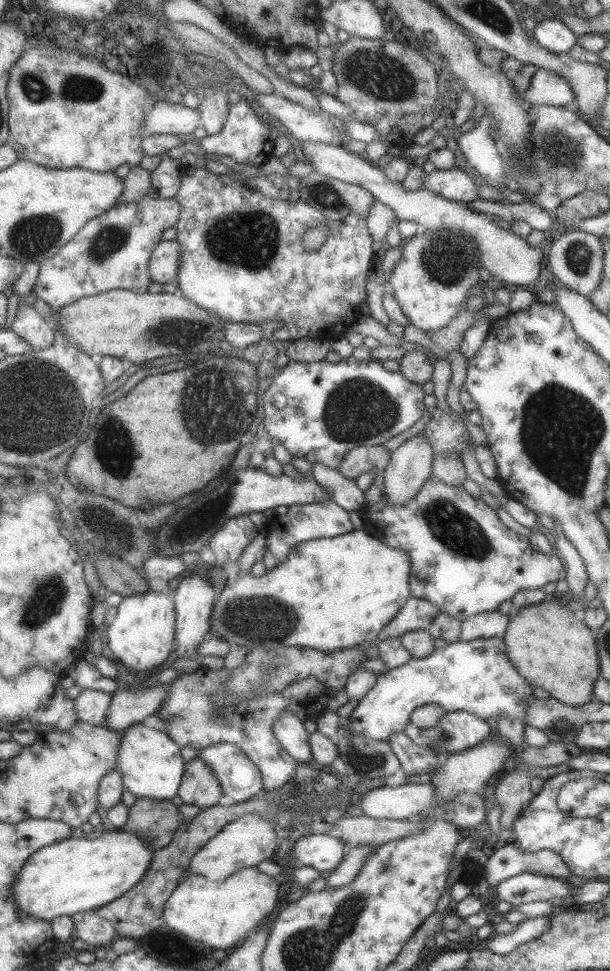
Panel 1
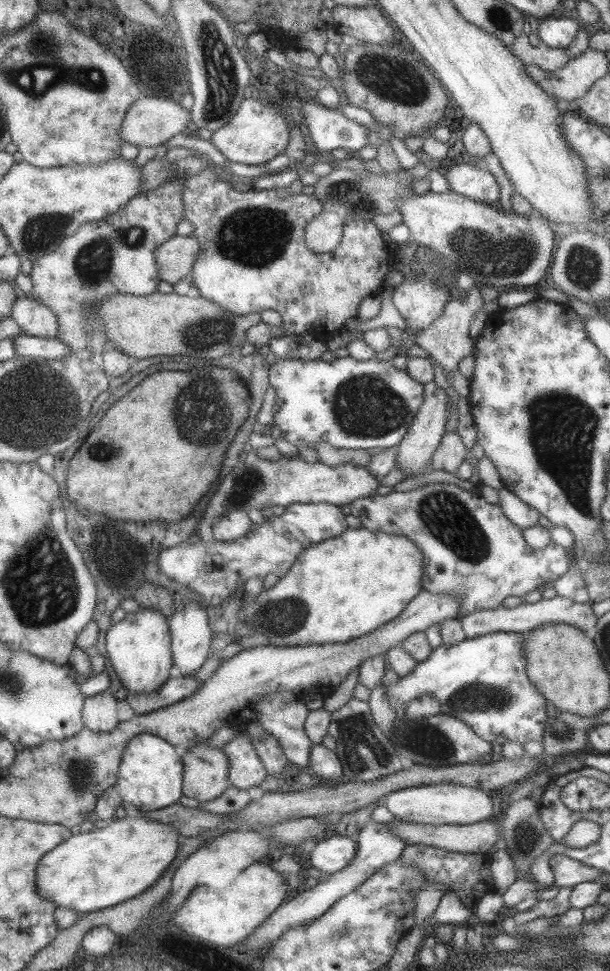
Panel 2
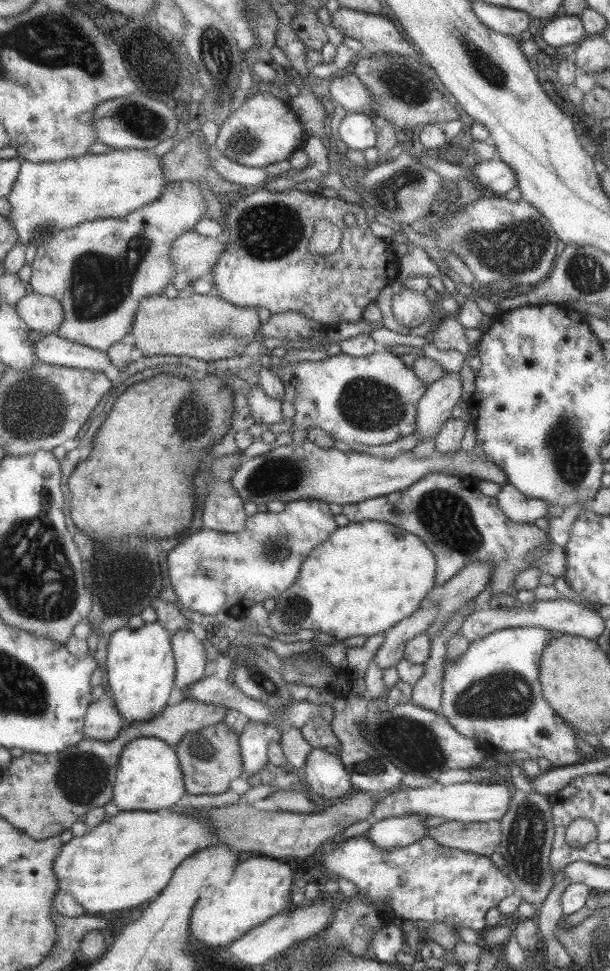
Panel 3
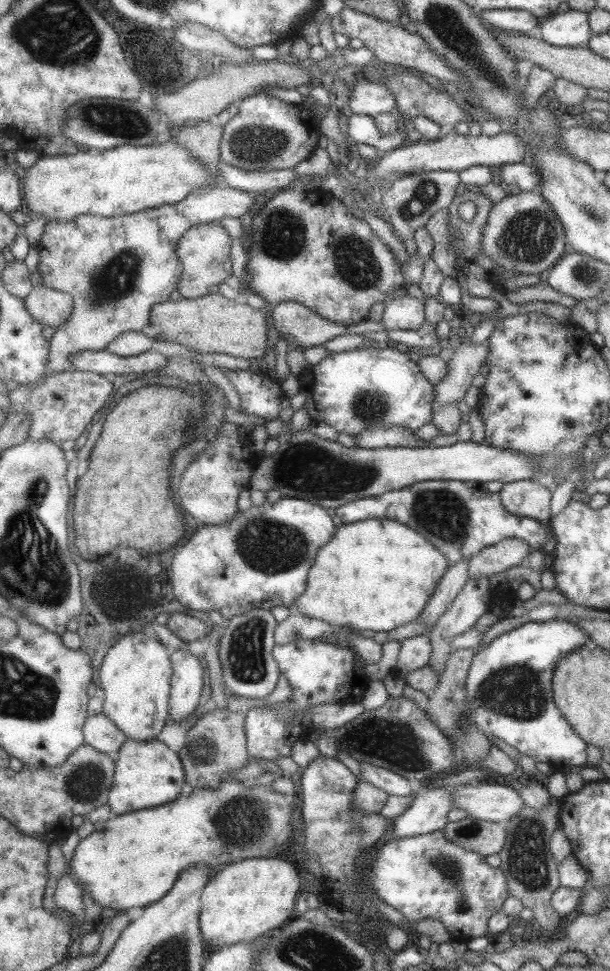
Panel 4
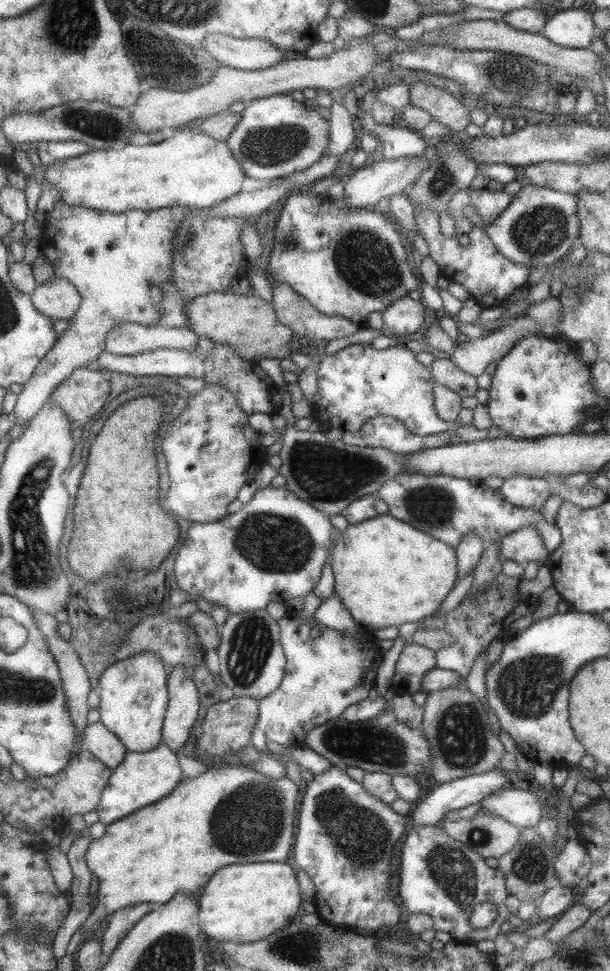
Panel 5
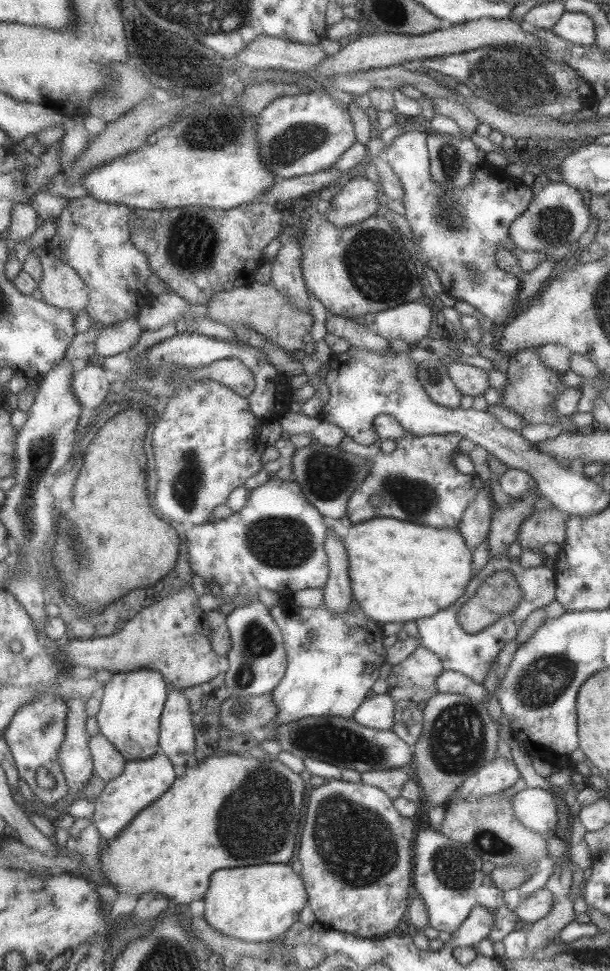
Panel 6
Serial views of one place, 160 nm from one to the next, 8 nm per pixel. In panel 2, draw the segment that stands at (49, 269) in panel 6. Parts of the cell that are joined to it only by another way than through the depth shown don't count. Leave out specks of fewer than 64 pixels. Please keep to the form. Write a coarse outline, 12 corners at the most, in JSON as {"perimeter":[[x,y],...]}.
{"perimeter":[[17,297],[10,317],[23,334],[54,338],[57,317]]}

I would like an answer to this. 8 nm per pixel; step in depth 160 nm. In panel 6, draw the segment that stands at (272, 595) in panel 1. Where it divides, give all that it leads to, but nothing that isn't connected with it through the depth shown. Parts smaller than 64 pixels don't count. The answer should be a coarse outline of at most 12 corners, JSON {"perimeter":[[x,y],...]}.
{"perimeter":[[457,529],[342,531],[352,598],[384,624],[433,616],[471,576]]}

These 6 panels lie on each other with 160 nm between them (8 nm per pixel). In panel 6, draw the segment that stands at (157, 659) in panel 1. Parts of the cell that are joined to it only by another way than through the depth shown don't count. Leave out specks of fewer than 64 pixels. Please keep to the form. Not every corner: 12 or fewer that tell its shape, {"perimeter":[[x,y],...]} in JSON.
{"perimeter":[[156,670],[113,673],[95,720],[127,761],[159,753],[168,684]]}

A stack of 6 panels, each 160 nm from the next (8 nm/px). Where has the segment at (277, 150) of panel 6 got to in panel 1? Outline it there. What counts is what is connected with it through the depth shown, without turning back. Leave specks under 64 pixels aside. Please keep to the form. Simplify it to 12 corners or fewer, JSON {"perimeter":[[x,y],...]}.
{"perimeter":[[241,99],[201,150],[261,165],[273,152],[268,126]]}

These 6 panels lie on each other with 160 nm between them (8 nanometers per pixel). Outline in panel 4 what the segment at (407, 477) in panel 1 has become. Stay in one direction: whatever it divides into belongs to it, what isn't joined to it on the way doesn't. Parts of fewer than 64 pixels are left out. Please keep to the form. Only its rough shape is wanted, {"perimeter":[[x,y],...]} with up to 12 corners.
{"perimeter":[[464,340],[433,388],[433,411],[464,399],[489,346]]}

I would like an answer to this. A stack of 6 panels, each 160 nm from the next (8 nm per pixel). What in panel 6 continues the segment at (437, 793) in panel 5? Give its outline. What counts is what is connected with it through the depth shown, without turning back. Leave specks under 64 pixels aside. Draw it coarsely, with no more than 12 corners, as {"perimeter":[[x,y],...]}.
{"perimeter":[[496,755],[454,794],[473,801],[505,791],[519,777],[513,760]]}

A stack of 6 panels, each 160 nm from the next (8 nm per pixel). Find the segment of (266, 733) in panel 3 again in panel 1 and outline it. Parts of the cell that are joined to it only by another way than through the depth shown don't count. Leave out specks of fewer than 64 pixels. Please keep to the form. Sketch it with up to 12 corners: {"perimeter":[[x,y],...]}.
{"perimeter":[[229,742],[199,749],[222,794],[243,803],[264,790],[261,773]]}

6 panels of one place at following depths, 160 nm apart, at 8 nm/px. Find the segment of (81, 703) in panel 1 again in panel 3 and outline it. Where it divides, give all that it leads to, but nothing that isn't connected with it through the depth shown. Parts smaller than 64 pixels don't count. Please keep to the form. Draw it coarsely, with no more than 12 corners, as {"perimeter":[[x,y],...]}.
{"perimeter":[[110,696],[87,705],[84,737],[113,740],[125,723]]}

